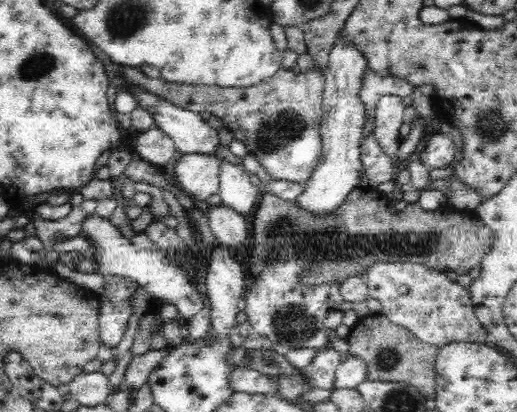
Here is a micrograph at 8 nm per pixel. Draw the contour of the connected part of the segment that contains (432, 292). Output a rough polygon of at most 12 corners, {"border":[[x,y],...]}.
{"border":[[416,263],[364,279],[380,314],[437,348],[490,342],[468,289]]}

